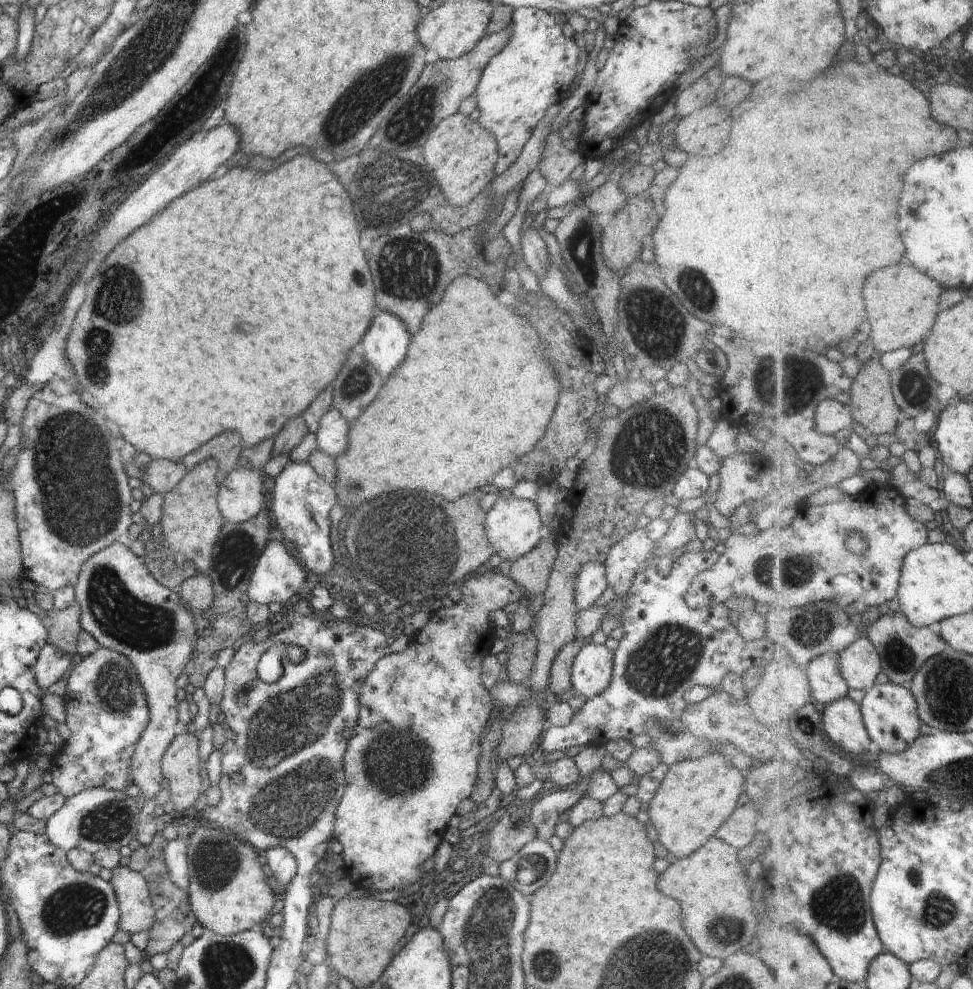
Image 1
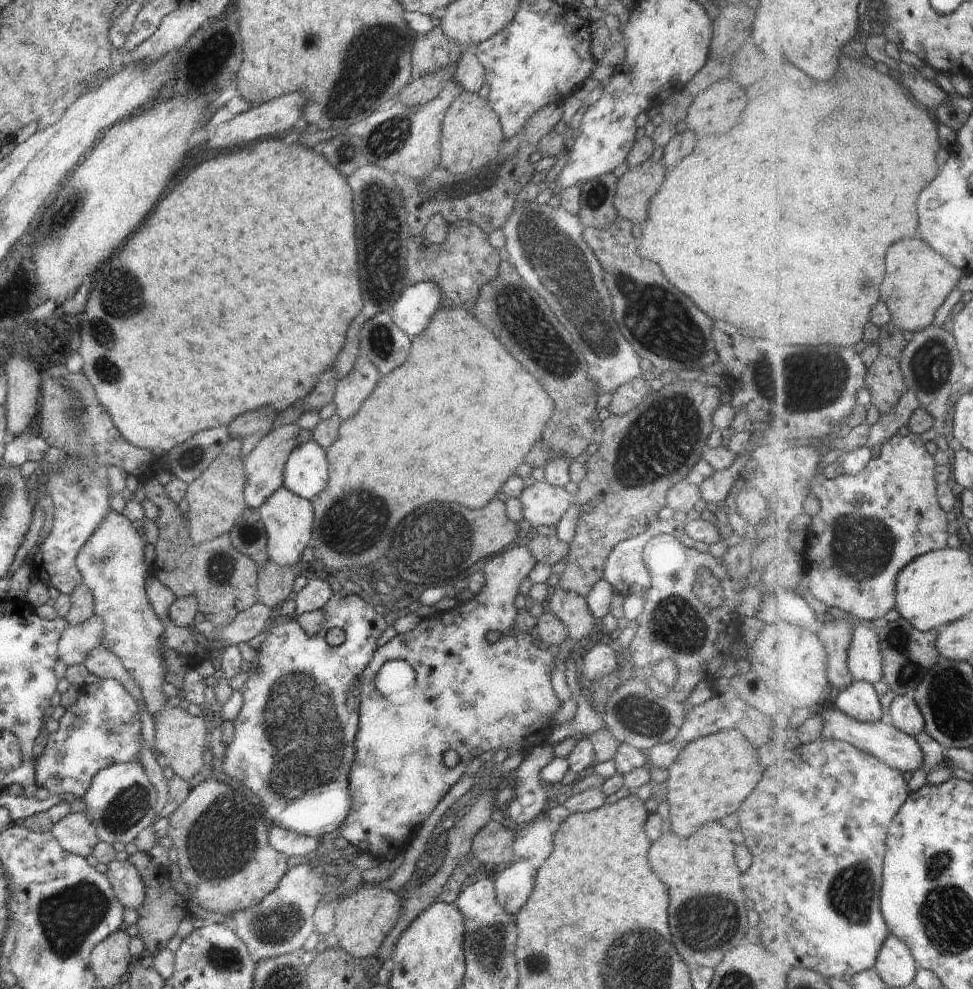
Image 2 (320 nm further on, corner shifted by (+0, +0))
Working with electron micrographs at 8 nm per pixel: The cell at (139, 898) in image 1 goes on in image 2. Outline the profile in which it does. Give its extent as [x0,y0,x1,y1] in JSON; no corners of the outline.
[105,860,147,911]

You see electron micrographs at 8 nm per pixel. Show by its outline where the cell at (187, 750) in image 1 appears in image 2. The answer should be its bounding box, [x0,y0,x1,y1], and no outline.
[155,707,209,783]

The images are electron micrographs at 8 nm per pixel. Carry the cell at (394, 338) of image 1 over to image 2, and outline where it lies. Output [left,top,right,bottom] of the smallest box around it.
[388,282,440,338]

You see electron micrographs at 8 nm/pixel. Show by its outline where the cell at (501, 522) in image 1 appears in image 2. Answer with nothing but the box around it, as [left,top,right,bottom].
[520,480,572,532]

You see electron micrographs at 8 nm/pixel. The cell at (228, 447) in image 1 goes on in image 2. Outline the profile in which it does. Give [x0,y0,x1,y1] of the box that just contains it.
[227,406,277,461]

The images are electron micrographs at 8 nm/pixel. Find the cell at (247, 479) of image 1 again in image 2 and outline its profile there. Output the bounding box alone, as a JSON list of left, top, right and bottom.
[244,424,300,509]

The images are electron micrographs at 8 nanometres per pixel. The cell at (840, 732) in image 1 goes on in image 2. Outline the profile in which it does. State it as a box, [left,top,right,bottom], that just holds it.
[834,681,886,722]

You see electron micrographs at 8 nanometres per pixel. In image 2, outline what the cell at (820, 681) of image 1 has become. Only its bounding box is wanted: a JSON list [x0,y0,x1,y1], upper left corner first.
[818,615,855,690]

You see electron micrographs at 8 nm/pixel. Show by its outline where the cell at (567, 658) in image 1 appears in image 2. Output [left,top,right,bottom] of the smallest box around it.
[546,587,596,643]

